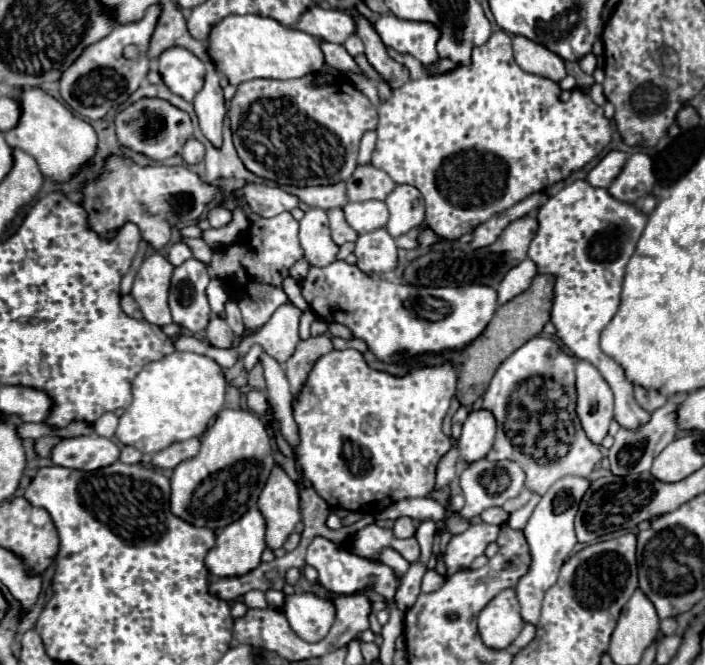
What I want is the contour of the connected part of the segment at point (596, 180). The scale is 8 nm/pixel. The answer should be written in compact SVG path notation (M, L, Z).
M619 150L609 152L609 154L607 154L605 158L601 158L599 164L589 172L587 182L589 182L591 186L609 188L611 180L615 180L615 176L621 172L625 160L627 160L627 154L625 154L625 152L619 152Z

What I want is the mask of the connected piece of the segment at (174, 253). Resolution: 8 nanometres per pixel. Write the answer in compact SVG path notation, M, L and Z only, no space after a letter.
M177 242L177 244L173 244L171 250L169 250L169 262L171 262L173 266L183 264L183 262L189 260L191 256L193 256L193 252L191 252L191 248L189 248L185 242Z

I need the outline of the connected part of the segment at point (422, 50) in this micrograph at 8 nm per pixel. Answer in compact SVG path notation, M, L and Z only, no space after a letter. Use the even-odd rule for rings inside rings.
M393 14L379 16L371 24L387 48L397 50L399 54L411 54L421 64L431 64L439 58L437 42L441 38L441 30L435 24L401 20Z

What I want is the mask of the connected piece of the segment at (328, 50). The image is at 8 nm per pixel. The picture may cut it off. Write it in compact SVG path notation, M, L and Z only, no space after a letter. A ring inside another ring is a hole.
M321 42L321 50L325 54L325 62L331 68L337 68L341 72L359 72L355 60L349 56L349 52L341 44L331 44L331 42Z

